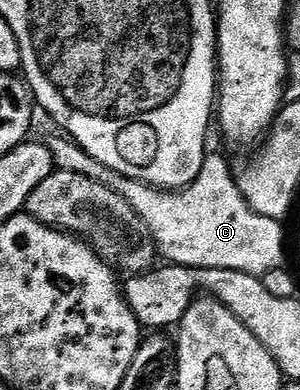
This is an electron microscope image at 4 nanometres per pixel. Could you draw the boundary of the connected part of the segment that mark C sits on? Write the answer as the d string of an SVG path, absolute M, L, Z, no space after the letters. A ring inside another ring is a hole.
M59 136L46 137L43 142L53 154L56 169L82 174L125 198L143 221L156 253L164 261L185 268L231 269L258 277L284 265L282 223L252 211L221 155L209 152L201 174L189 187L168 190L129 179L97 162L75 141Z

